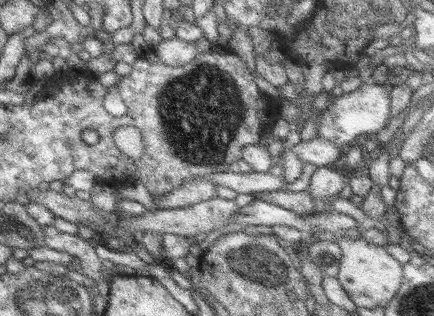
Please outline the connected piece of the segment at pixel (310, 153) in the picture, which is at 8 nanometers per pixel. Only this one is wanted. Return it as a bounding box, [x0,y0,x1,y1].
[291,137,341,167]

